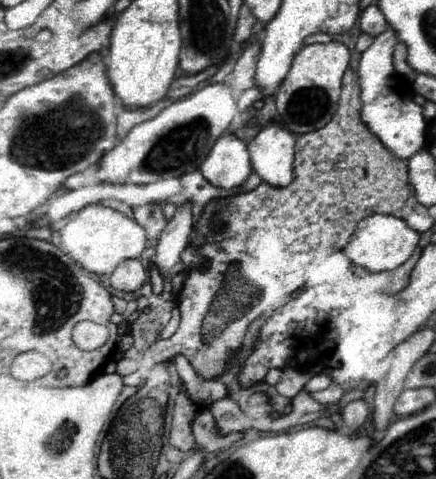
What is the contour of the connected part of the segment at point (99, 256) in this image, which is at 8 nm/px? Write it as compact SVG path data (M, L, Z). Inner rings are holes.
M98 203L89 204L82 210L71 212L65 218L53 221L49 226L54 231L60 231L60 236L56 236L56 239L62 240L62 250L68 252L84 270L92 274L112 274L112 270L120 262L138 258L144 252L146 244L154 244L155 249L161 233L160 228L156 230L150 228L147 234L133 215L131 218L126 218L124 214L112 210L111 207ZM154 234L156 238L152 240L150 236Z

